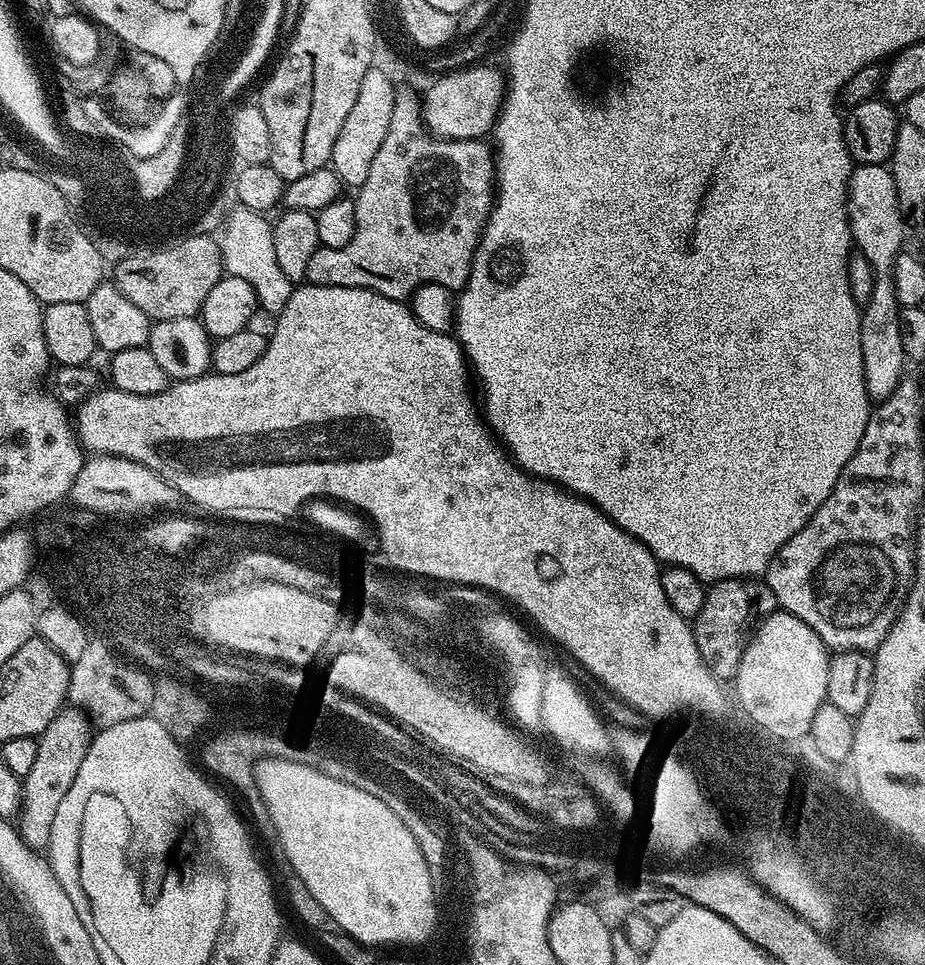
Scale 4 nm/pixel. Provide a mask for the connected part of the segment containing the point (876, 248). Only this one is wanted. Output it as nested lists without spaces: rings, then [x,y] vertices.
[[[861,164],[852,169],[852,183],[848,190],[848,219],[852,225],[852,243],[857,253],[868,259],[876,271],[876,281],[868,296],[868,305],[862,308],[860,337],[864,347],[864,381],[869,401],[885,400],[905,375],[904,343],[900,329],[902,305],[896,296],[892,281],[892,267],[900,256],[904,244],[904,216],[898,190],[894,186],[891,167],[882,164]]]

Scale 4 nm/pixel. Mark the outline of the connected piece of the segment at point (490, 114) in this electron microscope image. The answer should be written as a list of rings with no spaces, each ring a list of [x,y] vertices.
[[[460,66],[454,72],[446,72],[436,80],[422,96],[424,126],[441,140],[479,140],[493,131],[500,106],[504,102],[506,76],[496,68]]]

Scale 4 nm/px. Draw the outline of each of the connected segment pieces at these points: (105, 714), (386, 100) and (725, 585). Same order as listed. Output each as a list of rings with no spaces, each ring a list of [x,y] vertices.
[[[95,650],[85,652],[82,658],[78,658],[71,665],[67,703],[73,709],[83,710],[89,721],[96,726],[117,724],[120,718],[136,720],[142,716],[142,710],[151,713],[156,688],[152,685],[151,678],[143,672],[145,669],[137,667],[119,660],[112,652],[95,652]]]
[[[372,67],[362,77],[362,87],[358,89],[358,98],[350,114],[346,114],[346,122],[342,122],[342,130],[338,130],[338,138],[334,138],[334,150],[330,167],[338,174],[341,185],[348,190],[358,190],[366,182],[370,174],[370,162],[374,162],[374,154],[378,154],[378,146],[386,138],[386,130],[390,130],[390,117],[394,115],[397,87],[391,76],[382,69]]]
[[[735,576],[729,580],[715,581],[705,591],[702,610],[694,618],[696,645],[709,668],[720,674],[735,673],[744,653],[746,633],[750,626],[777,611],[777,608],[776,596],[763,579]]]

